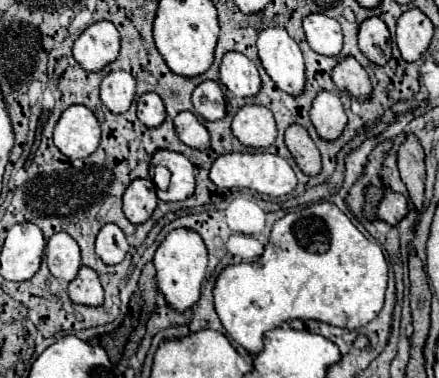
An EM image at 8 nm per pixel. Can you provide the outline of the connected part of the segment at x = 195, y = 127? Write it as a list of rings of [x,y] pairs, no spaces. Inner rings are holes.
[[[180,112],[174,118],[174,126],[176,126],[178,138],[186,146],[190,146],[194,150],[208,150],[210,148],[210,134],[208,134],[206,126],[192,112]]]

